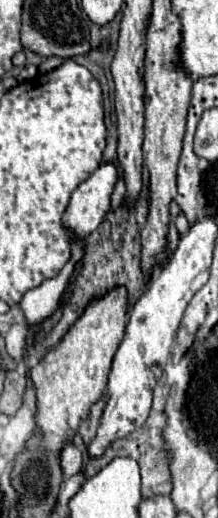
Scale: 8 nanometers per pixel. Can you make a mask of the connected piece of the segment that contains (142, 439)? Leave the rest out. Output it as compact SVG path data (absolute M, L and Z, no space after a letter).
M159 378L157 386L155 386L155 392L153 392L155 406L151 406L151 414L149 414L147 422L139 430L135 430L133 434L129 434L127 438L121 438L121 440L113 442L101 458L87 460L85 474L87 476L95 476L113 458L117 458L117 456L129 456L129 458L137 460L137 464L141 468L141 494L143 494L143 498L151 498L151 496L159 496L159 494L169 494L171 492L171 478L169 478L169 466L167 466L167 460L165 460L165 454L163 454L163 438L161 438L161 430L163 430L163 426L167 422L167 416L163 412L167 394L169 394L169 386L165 384L165 378Z

